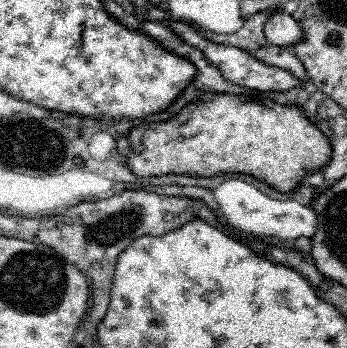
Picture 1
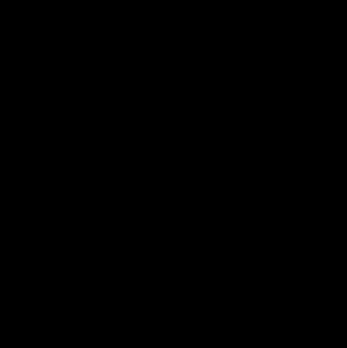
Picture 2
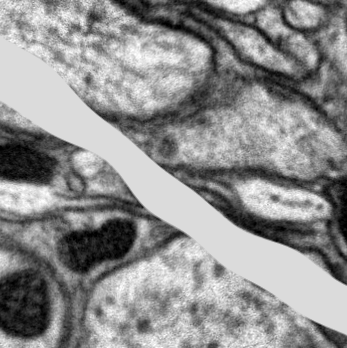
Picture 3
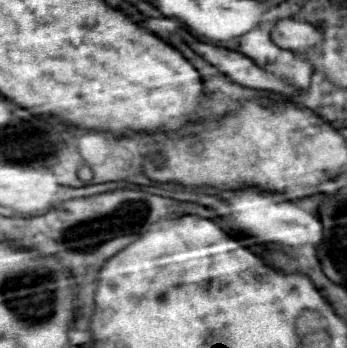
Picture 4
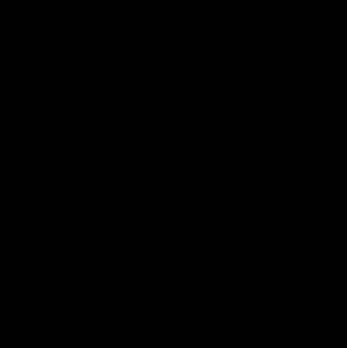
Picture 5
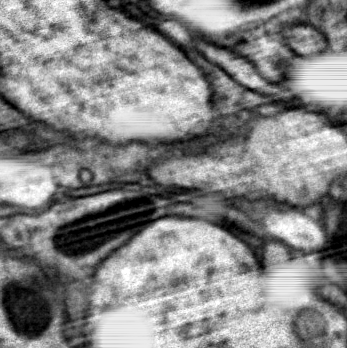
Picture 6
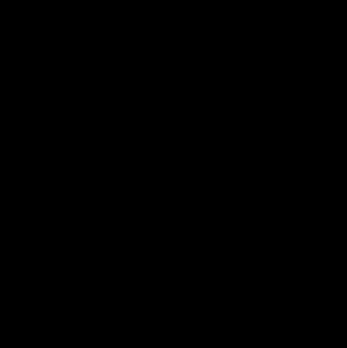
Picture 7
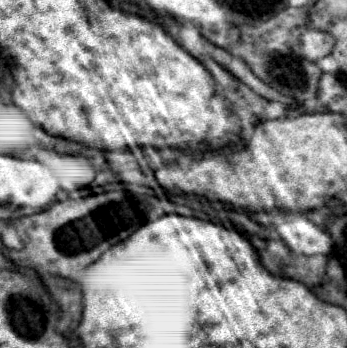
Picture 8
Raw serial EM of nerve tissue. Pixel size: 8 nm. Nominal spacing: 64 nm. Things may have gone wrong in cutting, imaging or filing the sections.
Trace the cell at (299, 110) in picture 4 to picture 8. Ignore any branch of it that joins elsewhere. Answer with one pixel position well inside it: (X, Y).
(292, 165)

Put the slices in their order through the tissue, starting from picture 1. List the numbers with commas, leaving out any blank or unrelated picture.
1, 3, 4, 6, 8

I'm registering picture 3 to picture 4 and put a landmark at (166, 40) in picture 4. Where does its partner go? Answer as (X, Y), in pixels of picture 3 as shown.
(177, 23)

